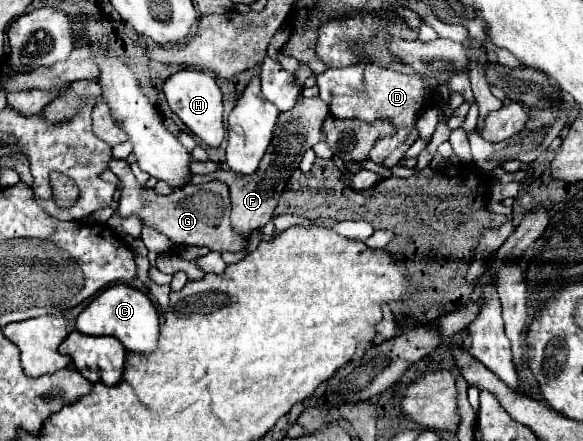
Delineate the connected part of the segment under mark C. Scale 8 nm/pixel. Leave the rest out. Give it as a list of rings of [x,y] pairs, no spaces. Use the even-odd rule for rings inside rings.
[[[114,284],[102,290],[82,310],[82,314],[76,318],[76,330],[90,336],[114,336],[130,352],[150,354],[158,342],[158,312],[144,292],[128,284]]]

